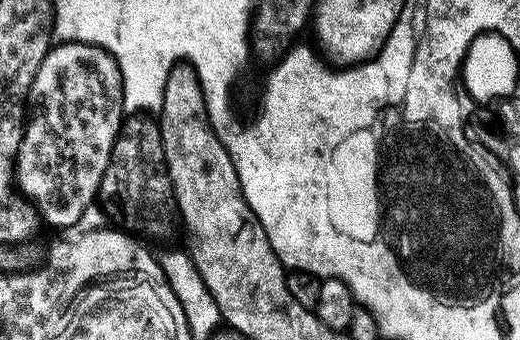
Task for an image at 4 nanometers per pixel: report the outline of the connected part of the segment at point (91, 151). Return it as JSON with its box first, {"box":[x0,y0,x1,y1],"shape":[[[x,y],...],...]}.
{"box":[16,40,124,226],"shape":[[[66,40],[51,45],[32,80],[26,132],[16,159],[17,185],[27,190],[25,193],[45,221],[47,218],[54,226],[74,226],[85,216],[86,209],[95,205],[104,172],[114,152],[114,144],[119,141],[124,126],[122,114],[124,79],[115,55],[100,46],[89,46],[84,40]]]}

